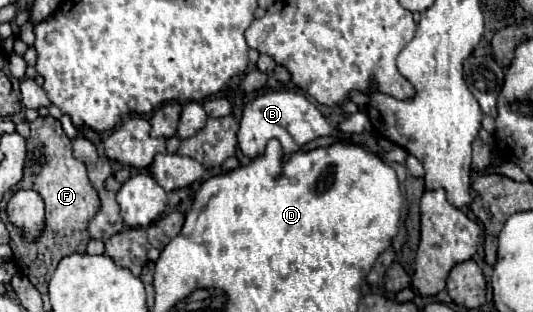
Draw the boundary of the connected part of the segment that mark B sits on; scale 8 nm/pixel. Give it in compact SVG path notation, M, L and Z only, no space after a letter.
M266 92L256 96L252 102L244 106L238 130L238 146L244 156L256 158L264 152L266 142L270 138L278 138L282 142L284 154L292 154L300 150L306 142L316 140L320 136L334 136L334 128L326 122L320 110L298 92Z

